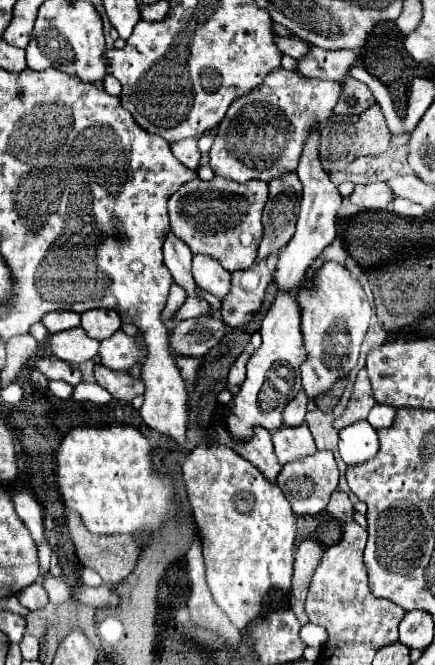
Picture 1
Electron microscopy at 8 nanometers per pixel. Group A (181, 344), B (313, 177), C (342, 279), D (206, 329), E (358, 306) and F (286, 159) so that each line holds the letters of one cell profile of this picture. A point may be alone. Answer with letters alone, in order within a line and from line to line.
A D
B
C E
F

